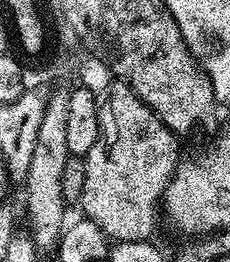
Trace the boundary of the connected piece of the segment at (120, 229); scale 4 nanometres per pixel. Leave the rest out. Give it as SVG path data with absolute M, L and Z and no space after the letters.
M112 81L100 104L100 132L94 149L83 160L84 188L80 191L83 214L95 220L116 243L148 241L156 227L164 191L182 158L177 132L172 131L146 105L131 85Z

